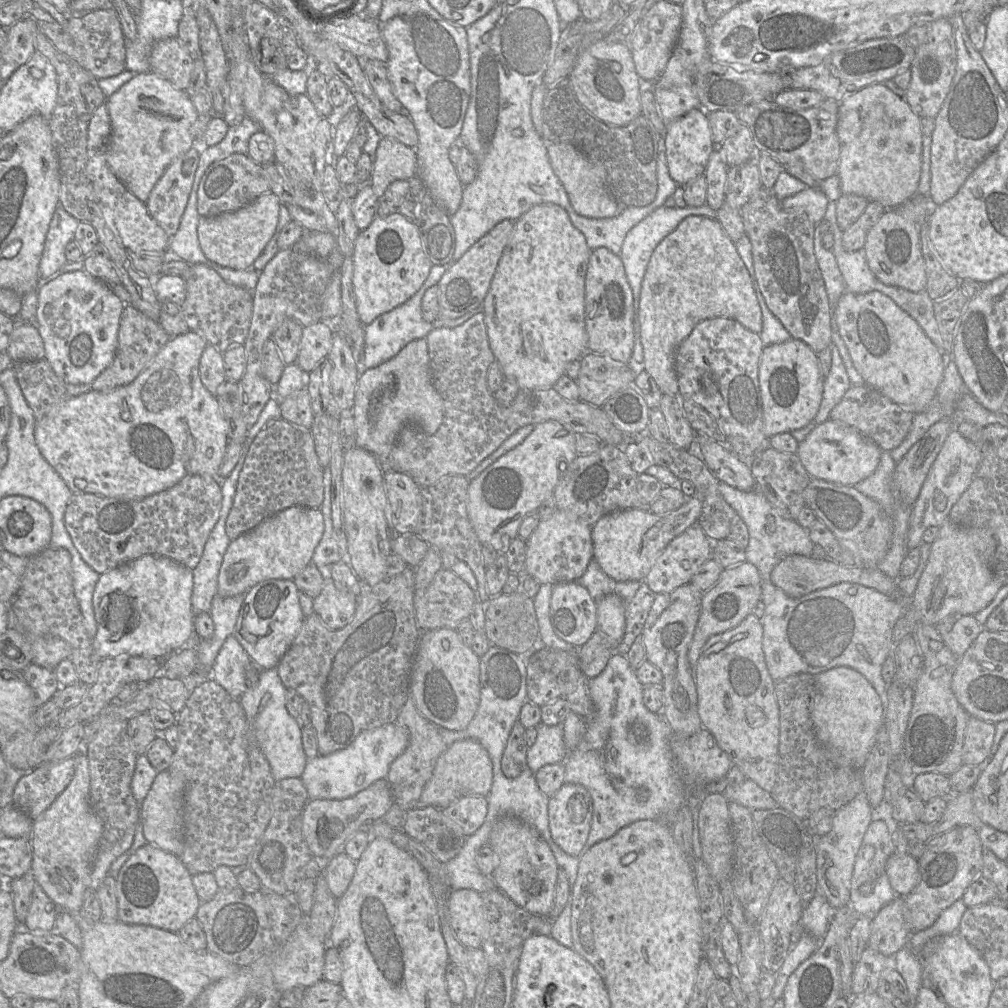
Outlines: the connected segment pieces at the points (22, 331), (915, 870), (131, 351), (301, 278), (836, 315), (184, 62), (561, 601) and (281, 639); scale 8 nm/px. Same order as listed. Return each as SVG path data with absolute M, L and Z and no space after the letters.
M28 322L16 323L6 351L13 363L36 361L45 358L44 343L37 324Z
M892 854L885 869L891 887L900 896L911 893L920 881L918 861L909 854Z
M125 304L120 317L118 347L113 362L92 383L92 390L105 391L132 382L155 358L171 336L159 322L149 318L131 304Z
M297 246L290 249L279 250L260 272L259 280L253 291L253 313L248 336L244 346L246 350L246 369L240 380L243 390L243 414L248 426L256 423L264 406L274 396L274 385L263 373L262 351L265 342L272 338L273 332L286 320L295 319L303 327L321 320L321 303L324 292L334 271L340 271L344 256L335 249L327 259L321 259L307 251L300 251Z
M845 291L833 308L832 316L854 367L867 385L915 414L935 403L947 356L890 297L879 291L865 294Z
M177 38L155 42L149 61L151 71L167 79L177 89L185 91L191 78L195 58Z
M579 582L554 585L550 619L555 634L574 645L584 645L597 630L597 605Z
M293 579L265 580L244 594L234 635L260 669L272 669L278 666L303 625L305 616L300 606L299 594L300 591Z

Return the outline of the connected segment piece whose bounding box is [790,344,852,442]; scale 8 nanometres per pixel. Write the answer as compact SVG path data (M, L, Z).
M836 345L831 348L831 367L824 379L823 396L816 416L806 426L790 432L792 436L801 442L819 424L830 419L833 407L842 399L846 391L852 386Z

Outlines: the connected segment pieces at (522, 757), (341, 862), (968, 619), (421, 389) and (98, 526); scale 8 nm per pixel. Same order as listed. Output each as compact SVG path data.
M517 720L512 727L502 758L501 770L509 778L517 778L527 766L526 728Z
M344 851L324 863L324 876L331 894L340 899L346 892L355 873L356 861Z
M974 615L960 616L956 619L951 631L942 636L942 639L959 660L983 628Z
M426 338L409 342L391 359L376 367L367 368L360 374L352 414L356 426L355 446L371 452L380 462L389 456L404 425L414 423L429 435L437 432L443 420L443 400L431 380Z
M207 474L184 477L162 492L140 500L72 494L65 527L82 559L98 574L145 555L158 555L194 570L220 517L221 480Z

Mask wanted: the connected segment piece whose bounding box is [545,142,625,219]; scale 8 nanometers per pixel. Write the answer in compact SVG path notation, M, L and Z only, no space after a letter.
M559 142L547 143L547 153L555 175L563 185L575 212L583 217L603 219L617 216L623 207L609 192L605 167L577 147Z

